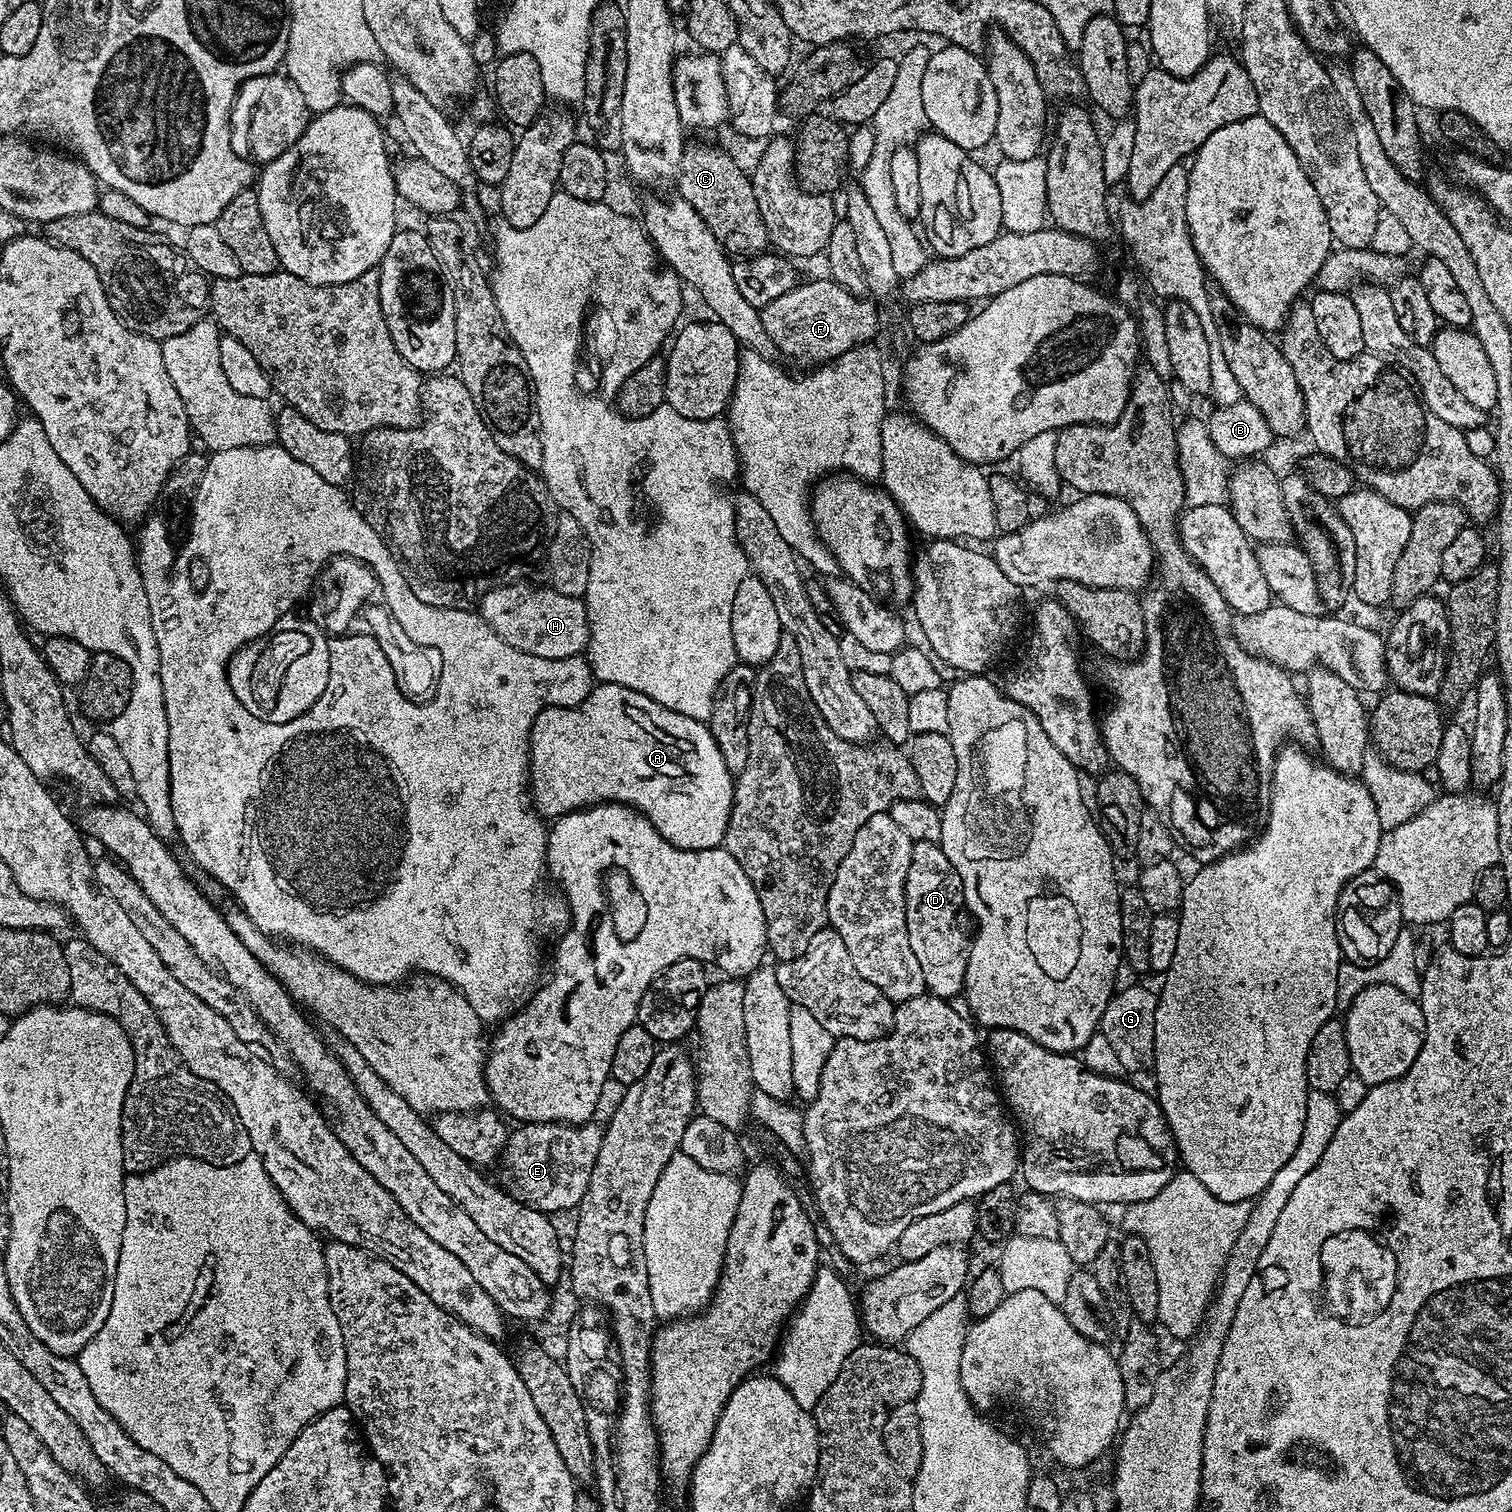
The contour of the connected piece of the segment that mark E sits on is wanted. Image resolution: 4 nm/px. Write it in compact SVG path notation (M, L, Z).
M589 1122L586 1124L525 1124L521 1123L519 1126L513 1127L508 1134L508 1141L504 1143L504 1150L502 1153L502 1165L508 1171L508 1180L516 1187L514 1189L514 1196L521 1203L528 1205L538 1211L546 1208L565 1208L570 1204L575 1204L576 1200L580 1199L580 1193L584 1192L585 1184L588 1182L588 1171L592 1166L592 1162L596 1157L597 1144L604 1139L604 1129L596 1122Z

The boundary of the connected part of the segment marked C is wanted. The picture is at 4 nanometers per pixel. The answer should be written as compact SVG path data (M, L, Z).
M689 143L684 149L684 156L680 159L680 170L675 177L674 183L680 187L679 199L690 202L694 210L710 226L710 234L718 238L718 242L732 258L747 258L755 256L769 247L768 231L766 226L760 221L760 211L758 210L758 198L754 198L752 189L752 177L747 171L740 169L740 164L728 152L723 152L720 148L715 148L712 144L692 144Z

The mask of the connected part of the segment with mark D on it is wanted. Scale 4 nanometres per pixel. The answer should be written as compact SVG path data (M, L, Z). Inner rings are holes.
M915 841L910 854L910 870L906 870L906 886L904 887L906 902L906 934L910 934L910 947L914 950L914 958L918 958L918 966L922 966L924 987L931 995L951 1001L952 996L959 997L964 990L968 952L972 948L970 935L970 913L964 903L964 887L960 881L958 870L946 858L946 854L937 842Z

